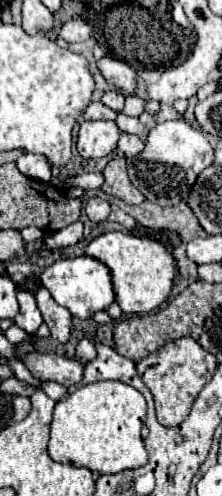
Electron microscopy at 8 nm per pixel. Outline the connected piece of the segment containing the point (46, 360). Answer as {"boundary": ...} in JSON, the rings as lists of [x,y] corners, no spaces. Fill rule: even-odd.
{"boundary":[[[32,351],[24,357],[24,363],[30,369],[30,373],[42,381],[56,381],[64,387],[70,387],[82,381],[84,365],[78,363],[76,359],[60,357],[56,353]]]}

